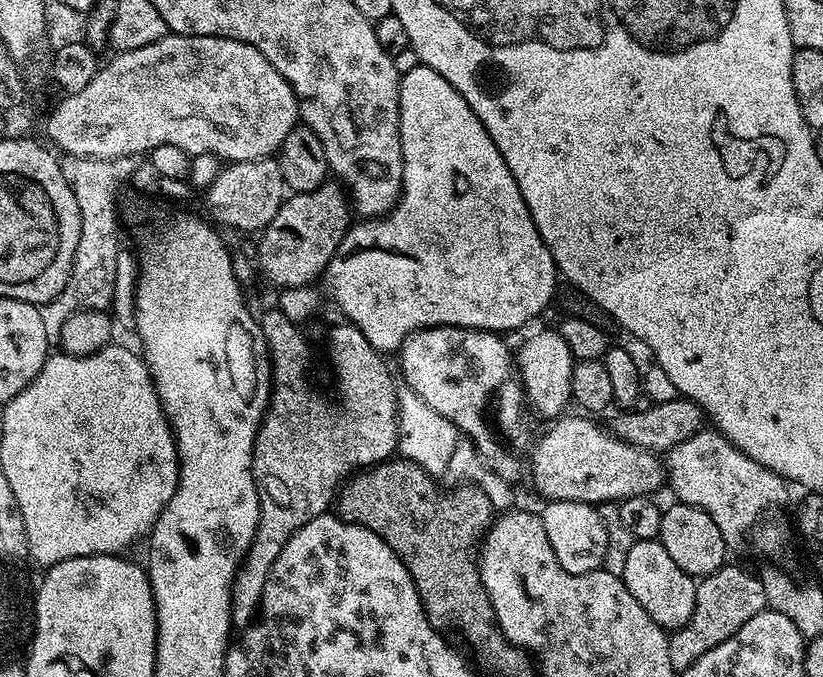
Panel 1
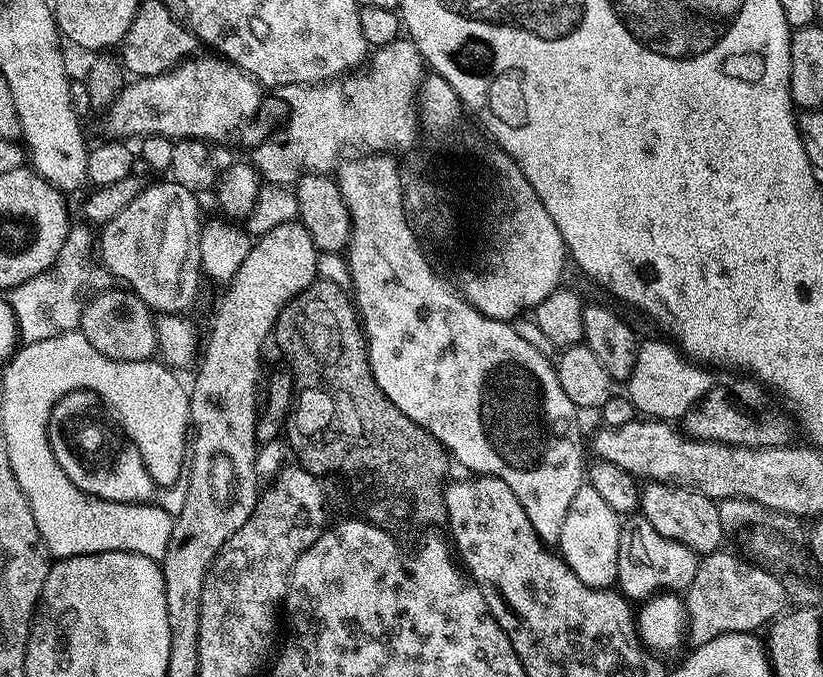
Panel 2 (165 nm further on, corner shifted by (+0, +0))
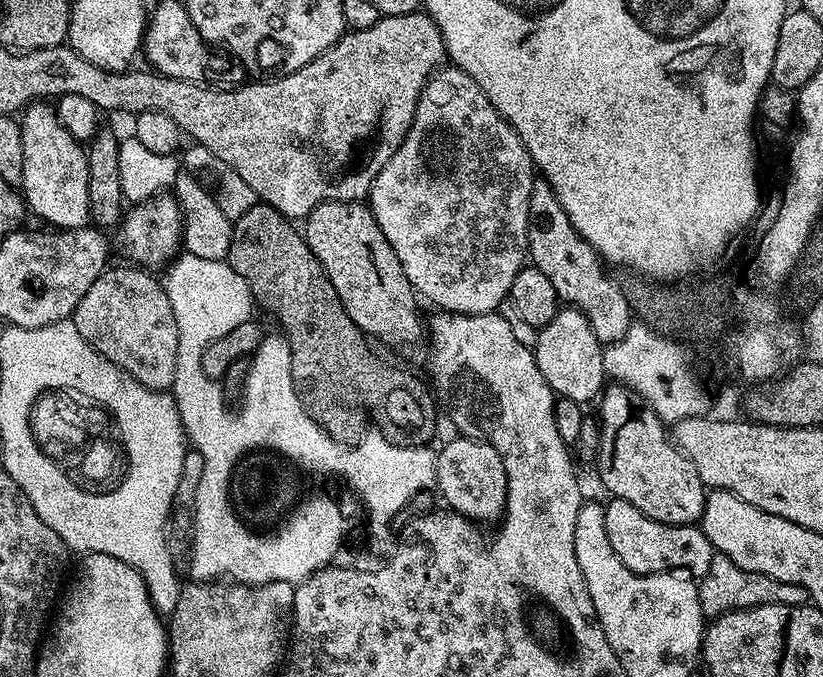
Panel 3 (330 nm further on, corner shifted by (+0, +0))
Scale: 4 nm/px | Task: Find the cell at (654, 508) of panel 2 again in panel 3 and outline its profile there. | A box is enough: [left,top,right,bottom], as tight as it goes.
[594,383,706,525]

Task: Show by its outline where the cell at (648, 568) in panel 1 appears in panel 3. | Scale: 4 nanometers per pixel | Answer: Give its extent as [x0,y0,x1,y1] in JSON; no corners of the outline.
[604,498,714,578]

